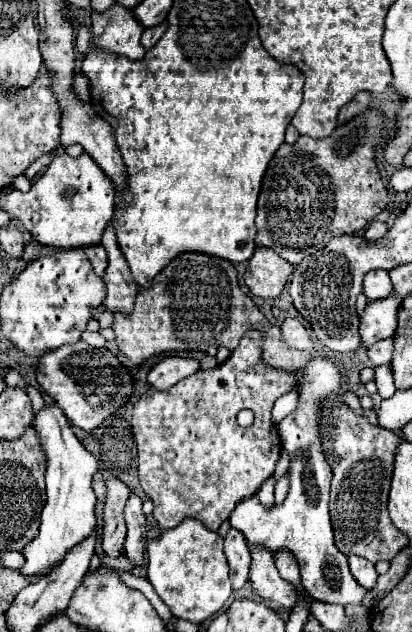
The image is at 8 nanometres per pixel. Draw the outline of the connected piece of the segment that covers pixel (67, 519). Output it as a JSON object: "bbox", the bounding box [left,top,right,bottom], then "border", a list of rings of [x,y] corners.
{"bbox":[20,404,98,578],"border":[[[46,404],[40,414],[34,418],[34,428],[40,436],[42,448],[48,458],[46,470],[46,504],[42,510],[42,524],[34,540],[30,540],[24,550],[24,566],[20,574],[26,578],[32,576],[46,576],[50,574],[64,556],[86,540],[96,528],[96,494],[92,490],[92,476],[98,472],[96,458],[78,442],[72,428],[68,426],[68,418],[62,414],[58,404]]]}

